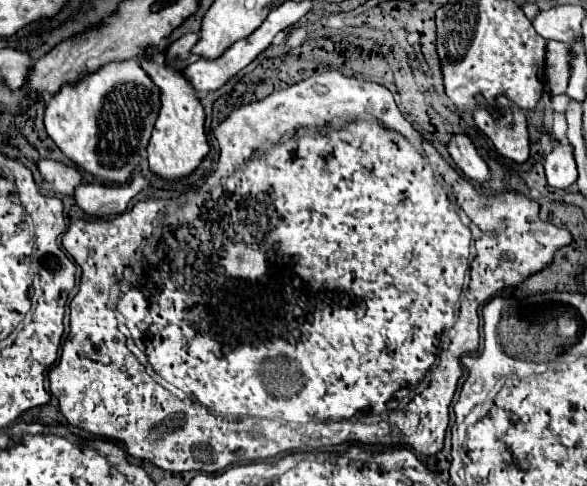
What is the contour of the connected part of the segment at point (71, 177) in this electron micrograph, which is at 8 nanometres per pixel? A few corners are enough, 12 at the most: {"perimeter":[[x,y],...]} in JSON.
{"perimeter":[[42,158],[38,170],[54,192],[74,196],[82,174],[76,166]]}

